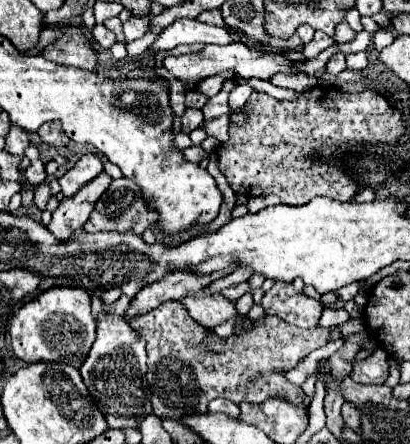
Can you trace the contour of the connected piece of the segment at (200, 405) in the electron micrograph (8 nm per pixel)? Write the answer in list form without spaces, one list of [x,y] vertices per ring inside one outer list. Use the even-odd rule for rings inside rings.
[[[171,300],[131,320],[133,330],[145,338],[149,372],[147,382],[151,388],[153,412],[159,418],[183,420],[185,416],[205,414],[207,404],[221,396],[231,402],[253,402],[261,404],[269,398],[285,398],[299,408],[309,408],[309,398],[301,386],[291,384],[285,378],[285,372],[295,368],[301,358],[309,352],[325,346],[333,330],[339,330],[341,336],[351,336],[365,330],[361,320],[351,318],[341,326],[317,326],[303,330],[283,322],[277,316],[267,316],[263,322],[253,320],[253,330],[243,334],[231,334],[229,338],[219,338],[215,330],[207,330],[195,322],[179,300]]]

